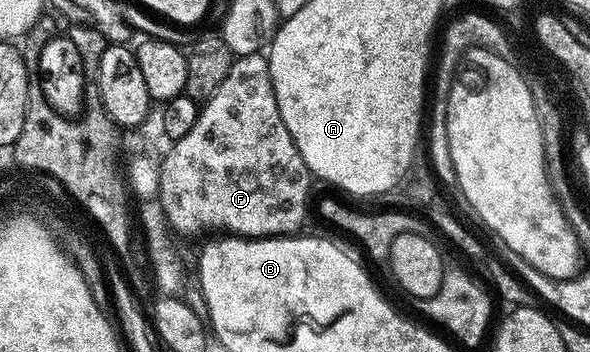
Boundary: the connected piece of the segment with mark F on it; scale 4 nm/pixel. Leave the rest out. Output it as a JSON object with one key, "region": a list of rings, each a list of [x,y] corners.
{"region":[[[257,53],[254,55],[241,55],[233,58],[232,68],[230,73],[226,73],[226,81],[222,81],[222,85],[218,85],[218,89],[211,95],[209,99],[203,100],[202,106],[200,107],[200,116],[198,121],[194,121],[194,129],[190,129],[190,133],[186,133],[186,137],[175,140],[171,144],[172,148],[168,151],[168,156],[162,159],[160,163],[160,194],[158,196],[158,203],[164,206],[164,215],[168,218],[167,226],[171,228],[173,232],[181,231],[184,235],[196,235],[199,231],[208,231],[213,227],[213,232],[216,233],[227,233],[232,237],[243,237],[245,239],[267,239],[269,237],[292,237],[301,230],[300,227],[304,223],[304,218],[308,215],[308,194],[312,191],[312,183],[314,184],[314,176],[309,171],[306,161],[302,161],[302,153],[298,153],[298,149],[294,145],[294,137],[290,137],[290,129],[286,129],[286,121],[282,121],[282,113],[278,113],[278,101],[274,97],[274,89],[272,88],[272,78],[268,72],[268,61],[263,54]]]}

